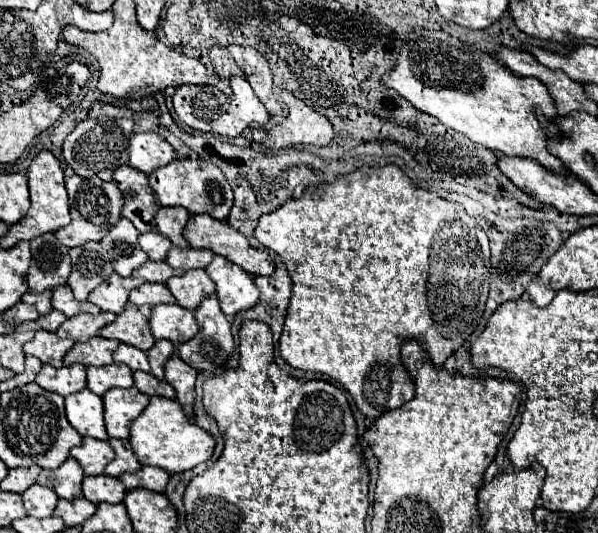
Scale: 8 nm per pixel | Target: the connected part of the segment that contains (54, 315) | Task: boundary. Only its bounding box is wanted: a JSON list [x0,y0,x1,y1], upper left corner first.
[17,311,67,331]

